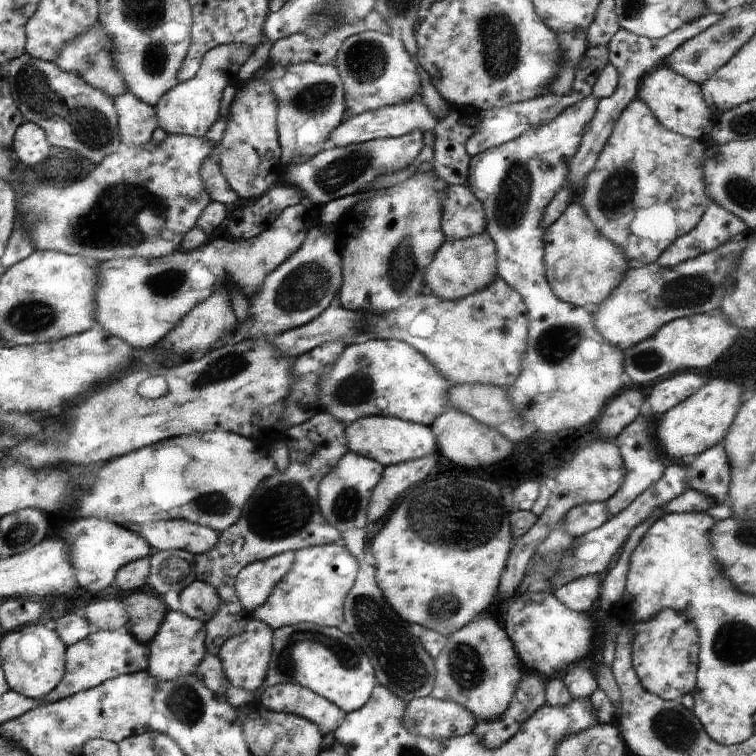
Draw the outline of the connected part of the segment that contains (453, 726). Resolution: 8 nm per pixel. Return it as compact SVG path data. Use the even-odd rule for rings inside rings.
M432 695L411 700L404 716L404 725L410 729L410 732L418 733L420 736L438 738L438 740L469 735L476 724L476 717L469 709L462 708L461 704L454 704L454 701L435 699Z

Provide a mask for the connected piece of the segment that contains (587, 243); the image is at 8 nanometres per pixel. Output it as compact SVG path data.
M571 202L545 232L545 262L553 292L577 306L595 307L605 302L625 278L632 265L612 240L606 240L585 212L585 206Z

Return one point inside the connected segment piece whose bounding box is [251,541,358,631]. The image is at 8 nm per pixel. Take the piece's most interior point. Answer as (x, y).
(315, 592)

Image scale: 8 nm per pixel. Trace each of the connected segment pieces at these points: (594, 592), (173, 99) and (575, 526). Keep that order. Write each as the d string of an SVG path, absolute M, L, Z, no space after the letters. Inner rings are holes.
M583 576L581 579L574 579L554 591L553 595L569 609L576 612L589 612L592 606L596 606L594 602L600 596L600 579L599 576Z
M227 44L214 47L204 56L204 62L193 79L178 83L155 106L158 127L168 135L204 137L220 118L222 92L228 84L237 81L238 70L248 60L252 49L244 44Z
M605 502L582 503L565 515L562 528L575 539L601 527L609 520L609 509Z

